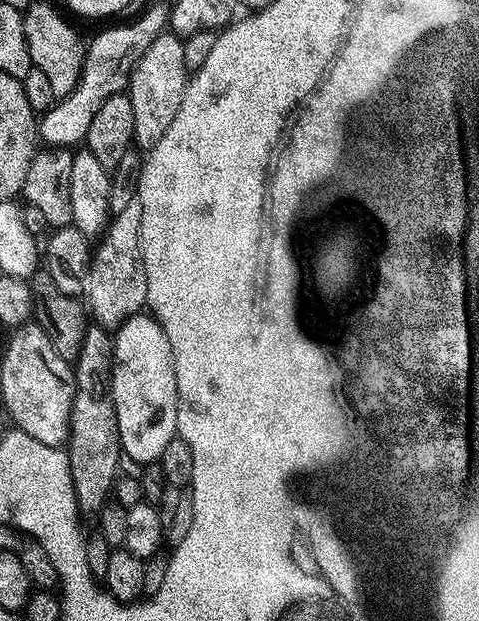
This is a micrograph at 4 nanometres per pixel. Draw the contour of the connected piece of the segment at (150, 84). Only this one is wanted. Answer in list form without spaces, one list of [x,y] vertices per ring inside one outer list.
[[[170,32],[159,34],[131,72],[129,97],[133,104],[133,142],[136,147],[140,146],[140,151],[151,150],[163,139],[169,124],[173,124],[177,116],[177,108],[181,108],[181,100],[185,96],[189,81],[182,52],[183,41],[182,37]]]

